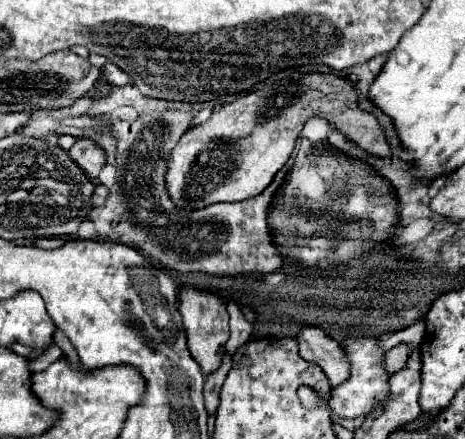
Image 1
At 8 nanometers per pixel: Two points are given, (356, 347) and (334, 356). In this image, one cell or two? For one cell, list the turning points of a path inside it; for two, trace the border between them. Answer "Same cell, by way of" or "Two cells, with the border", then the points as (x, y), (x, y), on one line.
Two cells, with the border (332, 387), (337, 387), (338, 385), (343, 384), (343, 382), (346, 382), (350, 378), (350, 360), (349, 357), (346, 355), (346, 351), (341, 344)

